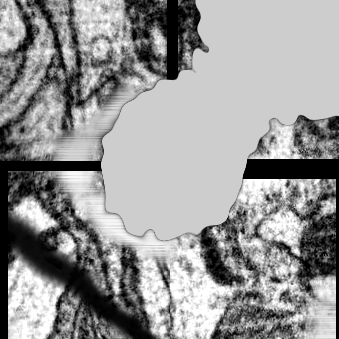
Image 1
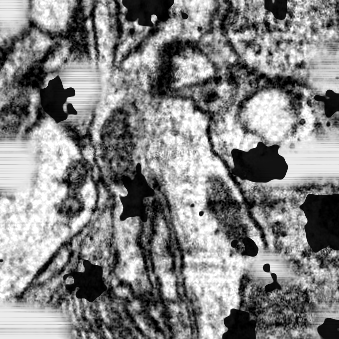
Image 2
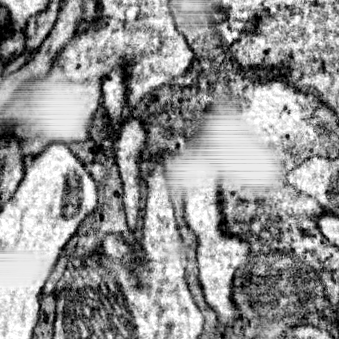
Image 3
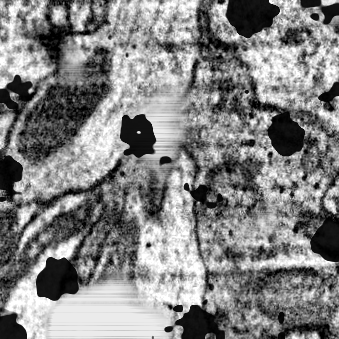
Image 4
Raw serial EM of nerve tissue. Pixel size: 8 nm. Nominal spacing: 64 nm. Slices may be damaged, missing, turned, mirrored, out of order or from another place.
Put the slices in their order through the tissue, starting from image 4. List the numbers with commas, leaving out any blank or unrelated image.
4, 3, 1, 2

